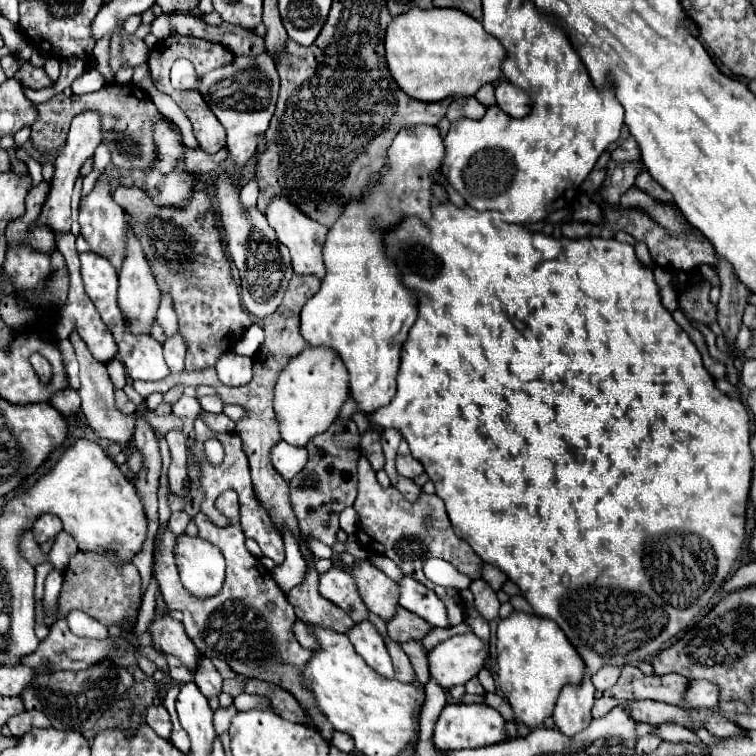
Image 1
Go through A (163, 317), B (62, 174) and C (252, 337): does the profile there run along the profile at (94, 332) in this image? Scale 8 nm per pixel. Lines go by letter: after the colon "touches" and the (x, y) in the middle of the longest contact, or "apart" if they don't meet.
A: apart
B: touches (62, 231)
C: apart

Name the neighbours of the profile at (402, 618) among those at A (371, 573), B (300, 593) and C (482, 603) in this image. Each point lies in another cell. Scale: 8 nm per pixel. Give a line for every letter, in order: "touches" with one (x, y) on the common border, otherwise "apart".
A: touches (393, 614)
B: apart
C: apart

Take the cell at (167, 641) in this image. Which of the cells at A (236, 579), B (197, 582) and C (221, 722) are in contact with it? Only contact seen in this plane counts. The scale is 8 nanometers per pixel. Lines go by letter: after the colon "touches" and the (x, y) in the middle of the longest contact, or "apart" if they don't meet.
A: touches (190, 639)
B: apart
C: apart

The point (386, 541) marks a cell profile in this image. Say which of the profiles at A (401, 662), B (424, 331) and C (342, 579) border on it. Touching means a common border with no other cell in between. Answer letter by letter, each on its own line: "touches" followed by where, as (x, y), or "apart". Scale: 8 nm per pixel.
A: apart
B: touches (455, 531)
C: apart

